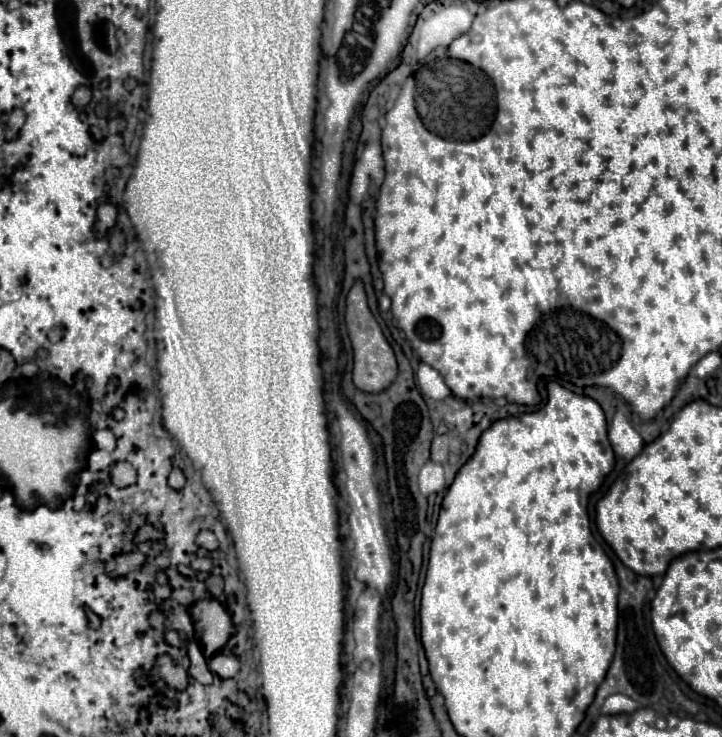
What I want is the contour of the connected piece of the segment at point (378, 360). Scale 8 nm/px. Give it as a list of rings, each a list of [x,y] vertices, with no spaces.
[[[361,279],[355,281],[347,295],[347,311],[345,311],[345,323],[349,331],[349,339],[353,345],[353,357],[355,357],[355,369],[353,369],[353,383],[367,393],[379,393],[381,389],[389,387],[393,377],[397,375],[397,361],[393,355],[391,345],[385,341],[379,323],[375,321],[373,313],[367,305],[367,295],[363,289]]]

